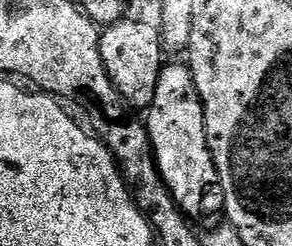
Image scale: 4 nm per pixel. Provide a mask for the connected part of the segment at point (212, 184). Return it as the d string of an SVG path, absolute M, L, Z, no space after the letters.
M173 60L170 66L168 63L161 67L155 100L147 111L147 125L157 167L175 204L190 219L198 220L208 214L220 215L225 209L225 193L211 156L205 113L193 73L184 61L177 61L181 60Z

